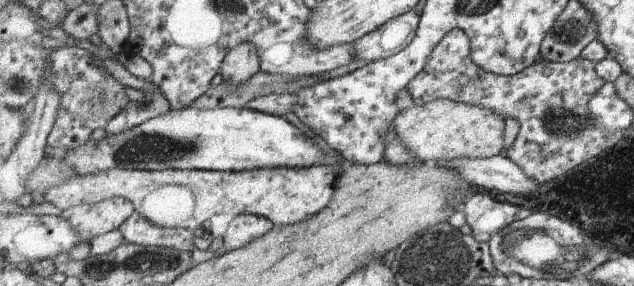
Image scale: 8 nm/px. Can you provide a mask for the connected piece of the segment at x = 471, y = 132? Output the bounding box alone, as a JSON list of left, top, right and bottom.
[394,99,508,162]

